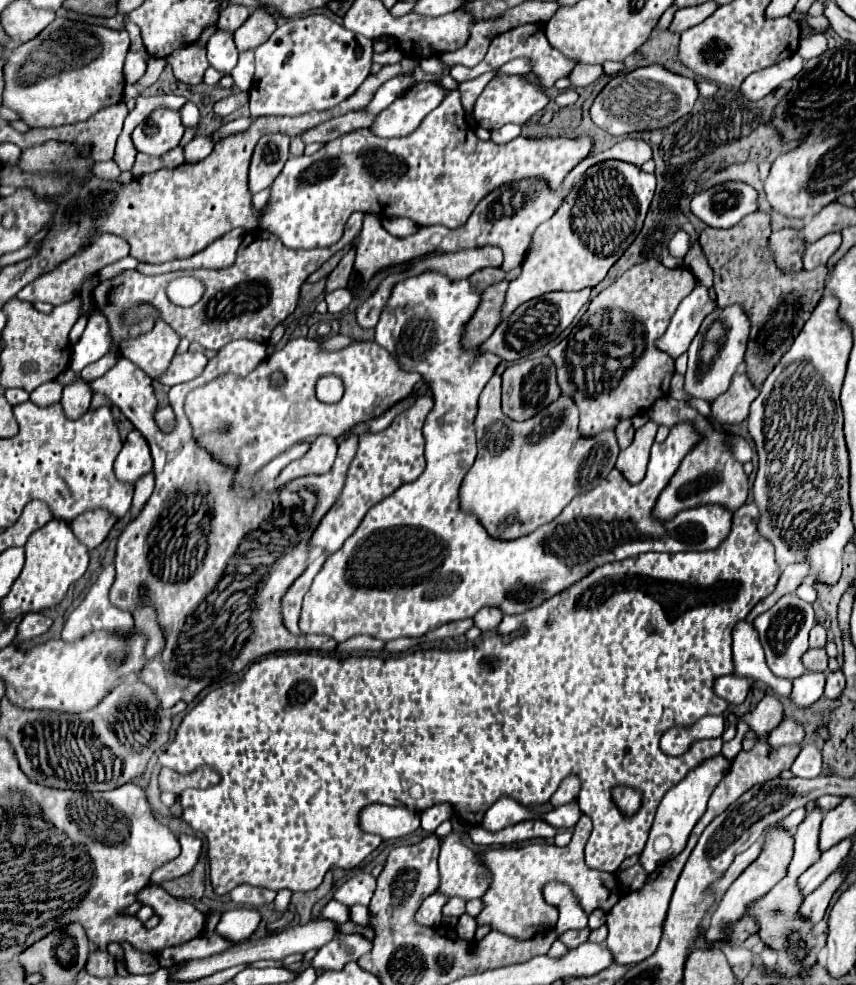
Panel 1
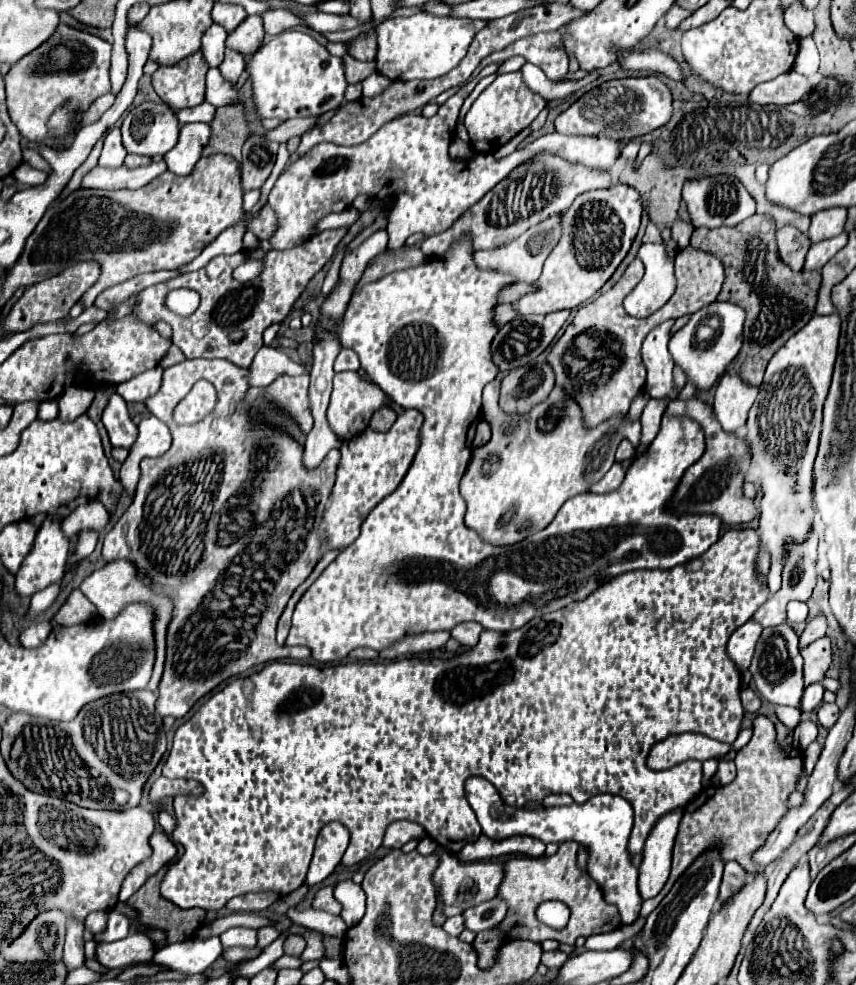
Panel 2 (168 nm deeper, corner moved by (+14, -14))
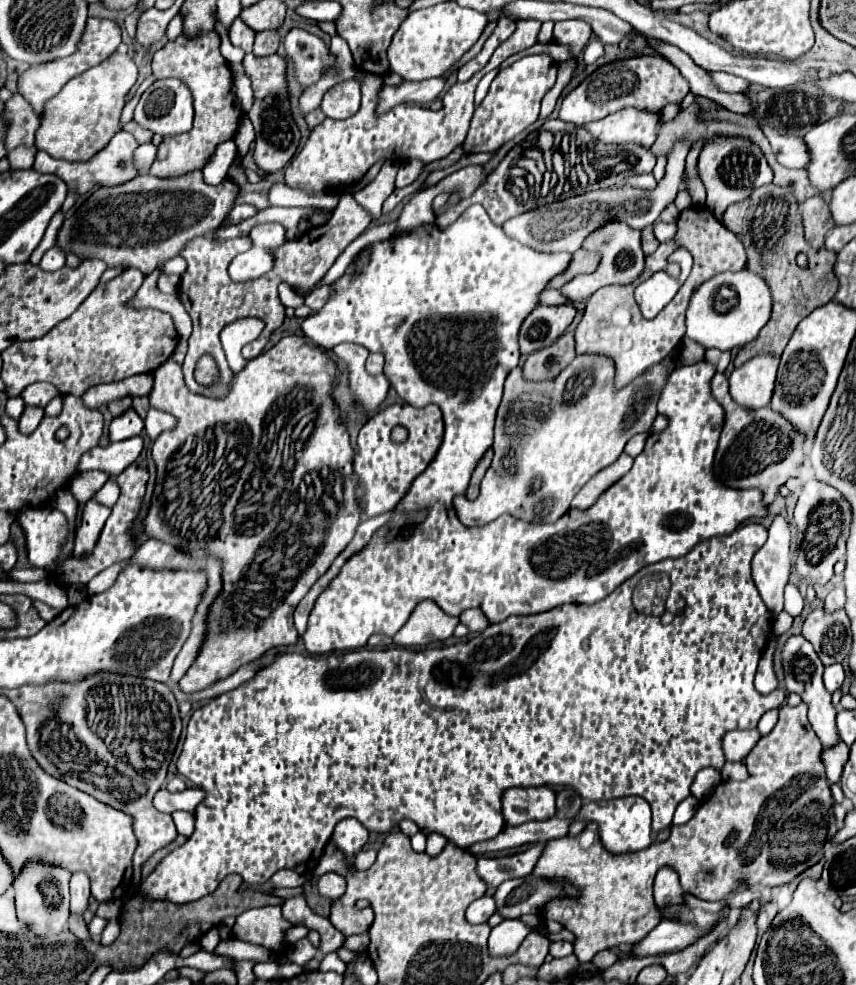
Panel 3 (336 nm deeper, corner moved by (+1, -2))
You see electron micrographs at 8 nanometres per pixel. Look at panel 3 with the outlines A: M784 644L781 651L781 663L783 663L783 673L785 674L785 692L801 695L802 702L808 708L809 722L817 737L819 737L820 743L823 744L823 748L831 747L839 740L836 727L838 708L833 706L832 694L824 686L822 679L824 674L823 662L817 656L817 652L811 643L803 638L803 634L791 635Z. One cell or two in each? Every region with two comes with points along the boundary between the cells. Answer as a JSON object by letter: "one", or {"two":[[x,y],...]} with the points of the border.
{"A":"one"}

